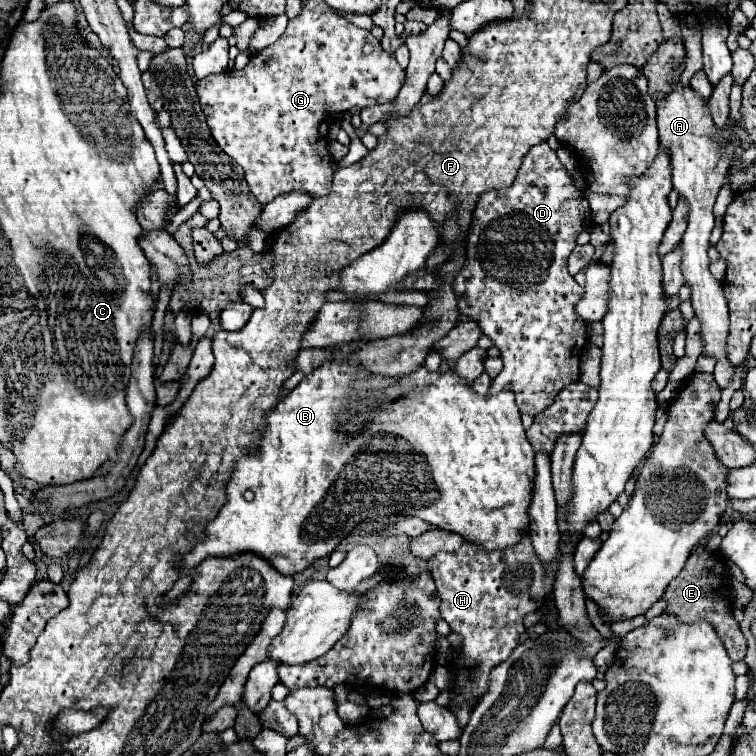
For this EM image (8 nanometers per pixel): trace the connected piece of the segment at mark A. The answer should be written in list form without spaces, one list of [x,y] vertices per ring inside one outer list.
[[[681,64],[673,72],[673,80],[677,88],[657,104],[657,126],[659,126],[659,140],[663,148],[671,152],[671,166],[673,166],[673,190],[689,204],[689,226],[683,234],[679,244],[681,248],[681,272],[685,278],[685,286],[691,288],[691,304],[695,310],[695,318],[701,324],[701,340],[703,340],[703,356],[711,356],[717,360],[715,364],[715,382],[719,388],[727,388],[735,376],[737,366],[729,364],[727,358],[727,336],[729,336],[729,312],[727,300],[723,294],[723,282],[719,282],[709,272],[709,236],[713,230],[713,204],[719,194],[719,188],[725,184],[729,162],[733,156],[731,146],[717,144],[715,138],[715,124],[707,110],[707,102],[701,100],[697,92],[679,84],[679,76],[685,64]]]

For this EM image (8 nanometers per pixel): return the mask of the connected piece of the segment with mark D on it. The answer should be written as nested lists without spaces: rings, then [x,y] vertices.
[[[543,140],[541,144],[537,144],[535,148],[529,148],[529,152],[523,156],[519,174],[515,178],[515,182],[509,188],[499,188],[499,190],[489,190],[483,192],[477,200],[477,208],[473,212],[473,220],[469,226],[469,234],[467,234],[467,260],[465,266],[461,268],[461,272],[457,274],[457,278],[453,280],[453,290],[459,302],[459,312],[471,320],[475,320],[481,328],[481,332],[485,336],[489,336],[493,340],[493,344],[499,348],[501,352],[501,360],[503,360],[503,370],[499,372],[499,376],[493,380],[491,384],[491,392],[489,394],[497,394],[501,390],[513,390],[515,398],[517,398],[517,406],[521,412],[527,412],[531,416],[543,412],[553,398],[557,396],[557,392],[561,388],[565,388],[571,382],[579,380],[579,364],[581,364],[581,354],[587,346],[587,324],[575,314],[575,304],[579,302],[579,298],[583,296],[583,288],[573,280],[573,276],[567,272],[567,258],[569,252],[575,248],[577,244],[577,236],[581,234],[581,230],[585,230],[589,226],[589,204],[583,198],[583,194],[577,190],[577,186],[573,184],[571,176],[567,174],[565,166],[559,162],[555,150]]]

